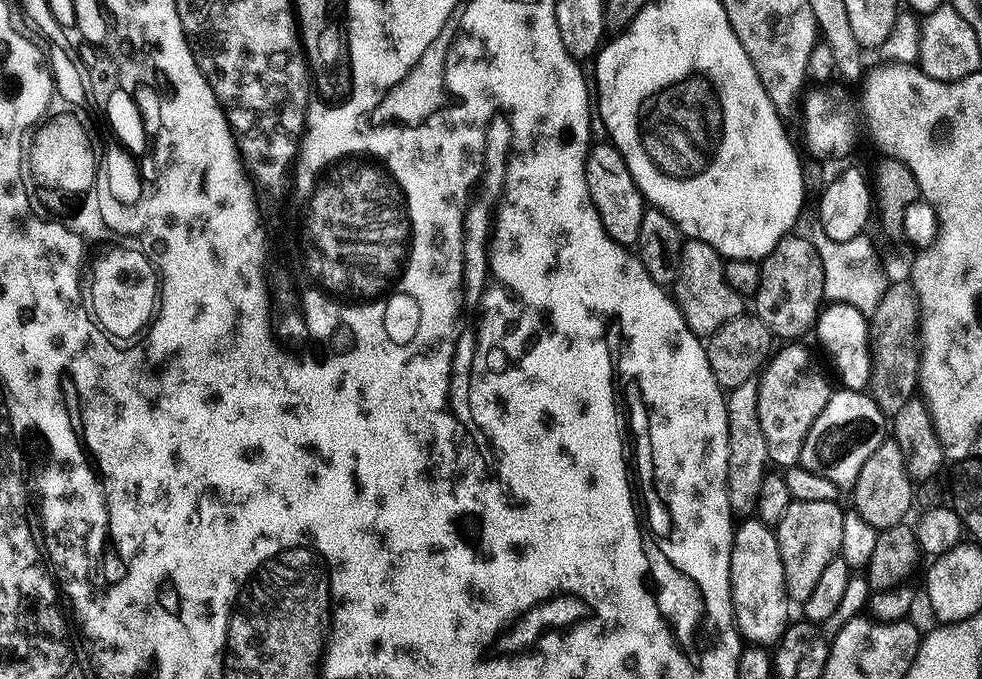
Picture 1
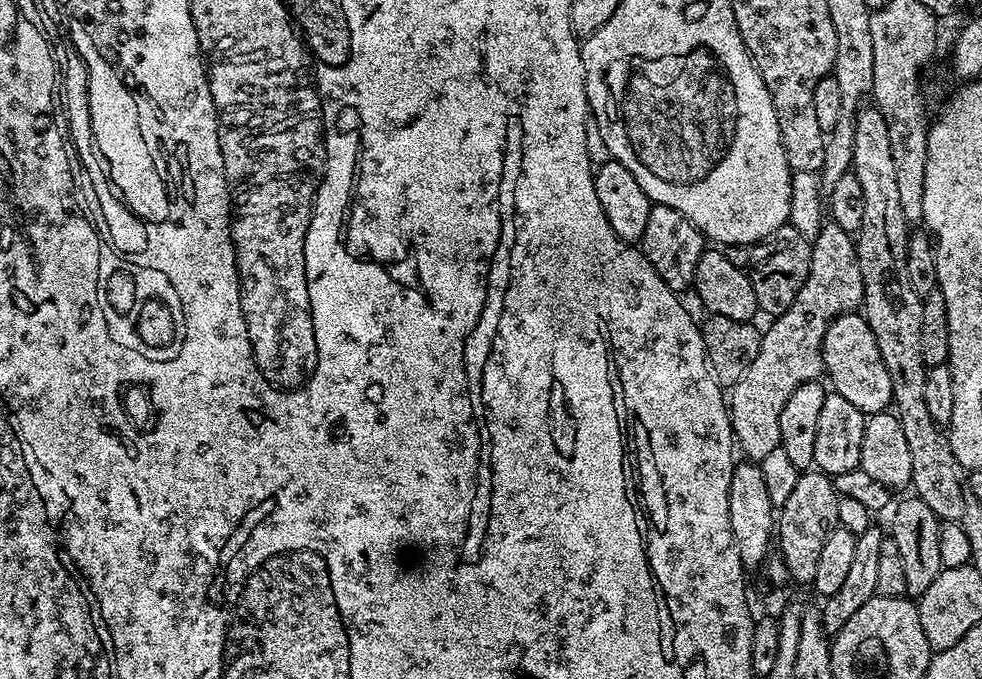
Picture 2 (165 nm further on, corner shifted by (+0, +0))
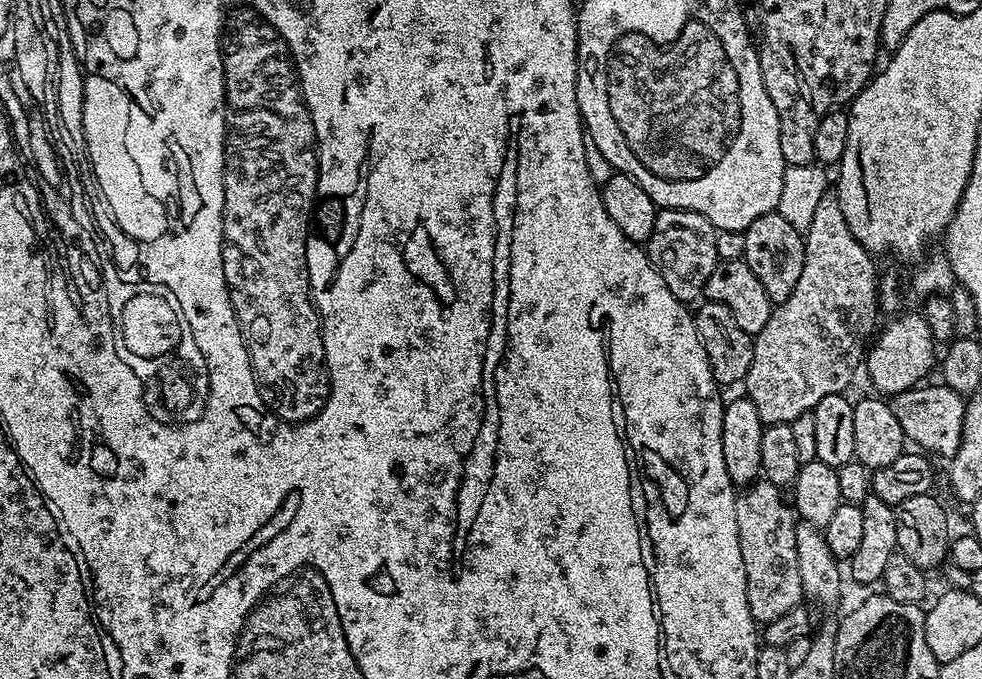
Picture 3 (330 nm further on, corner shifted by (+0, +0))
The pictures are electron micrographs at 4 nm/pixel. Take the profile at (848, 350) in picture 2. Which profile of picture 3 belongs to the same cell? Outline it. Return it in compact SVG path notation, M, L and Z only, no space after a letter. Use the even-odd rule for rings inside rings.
M943 384L937 386L915 386L902 394L895 394L889 399L894 418L901 423L907 441L916 442L919 449L944 456L950 460L961 445L962 426L965 422L965 399Z

